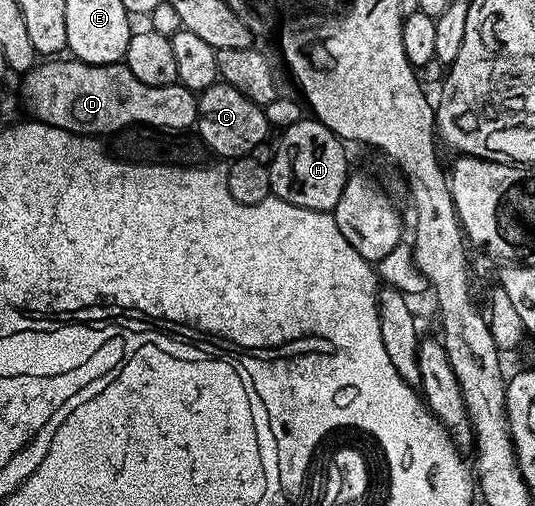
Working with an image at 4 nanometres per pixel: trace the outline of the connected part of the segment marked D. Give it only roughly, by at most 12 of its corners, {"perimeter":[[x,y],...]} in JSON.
{"perimeter":[[50,58],[22,96],[33,119],[83,136],[184,132],[195,93],[144,86],[124,62]]}

